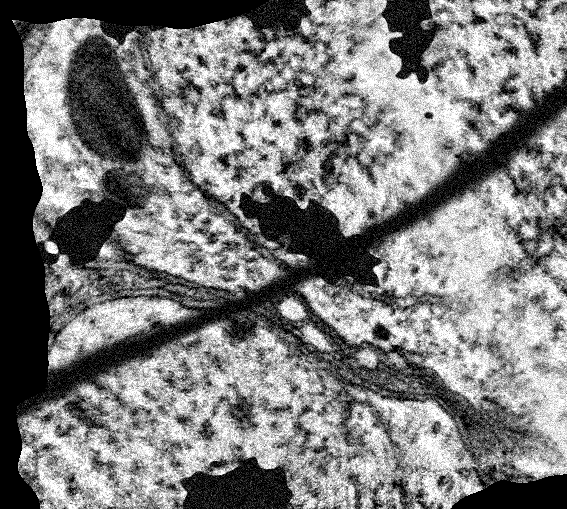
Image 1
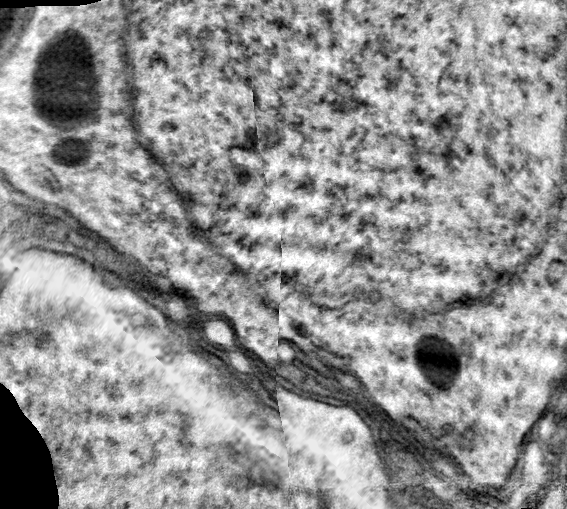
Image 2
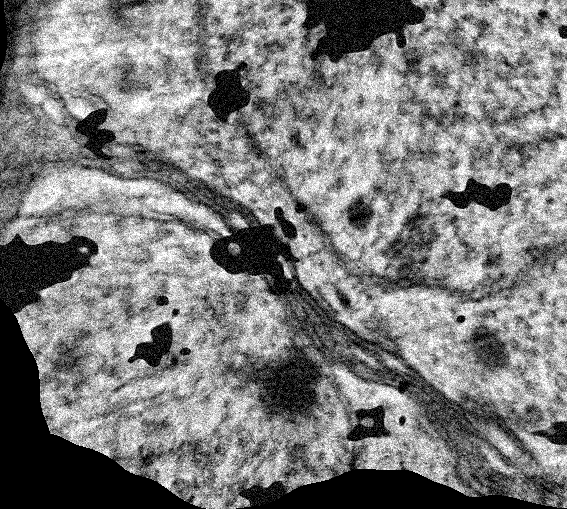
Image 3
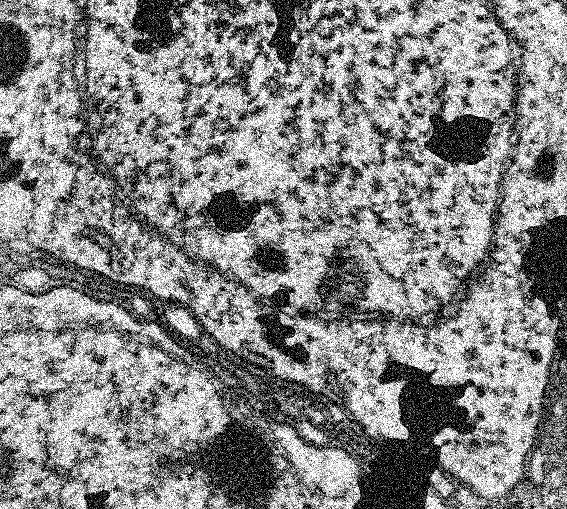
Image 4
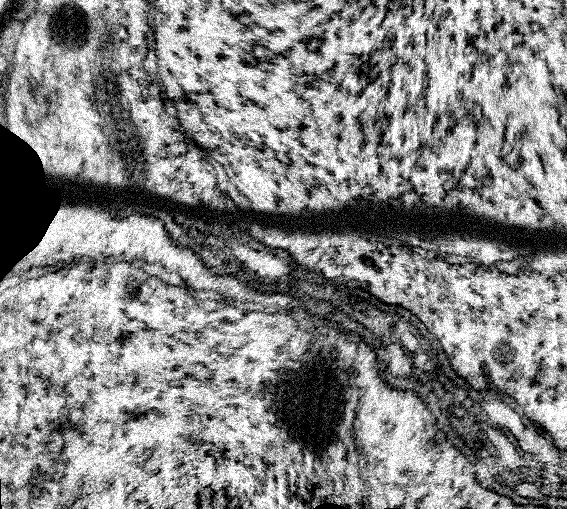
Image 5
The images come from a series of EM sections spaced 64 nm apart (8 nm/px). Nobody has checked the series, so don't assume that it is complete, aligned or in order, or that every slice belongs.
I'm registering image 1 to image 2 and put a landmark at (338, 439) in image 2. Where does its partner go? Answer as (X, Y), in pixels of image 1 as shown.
(427, 429)

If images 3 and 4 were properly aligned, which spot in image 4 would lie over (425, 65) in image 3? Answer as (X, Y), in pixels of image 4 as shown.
(305, 119)

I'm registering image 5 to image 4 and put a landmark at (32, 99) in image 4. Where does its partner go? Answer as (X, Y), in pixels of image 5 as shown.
(106, 86)

